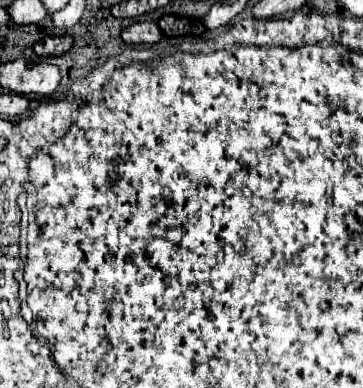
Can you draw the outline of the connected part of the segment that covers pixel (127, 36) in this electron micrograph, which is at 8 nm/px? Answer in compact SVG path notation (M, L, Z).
M136 22L122 30L120 38L126 44L156 44L162 38L162 32L156 22Z

